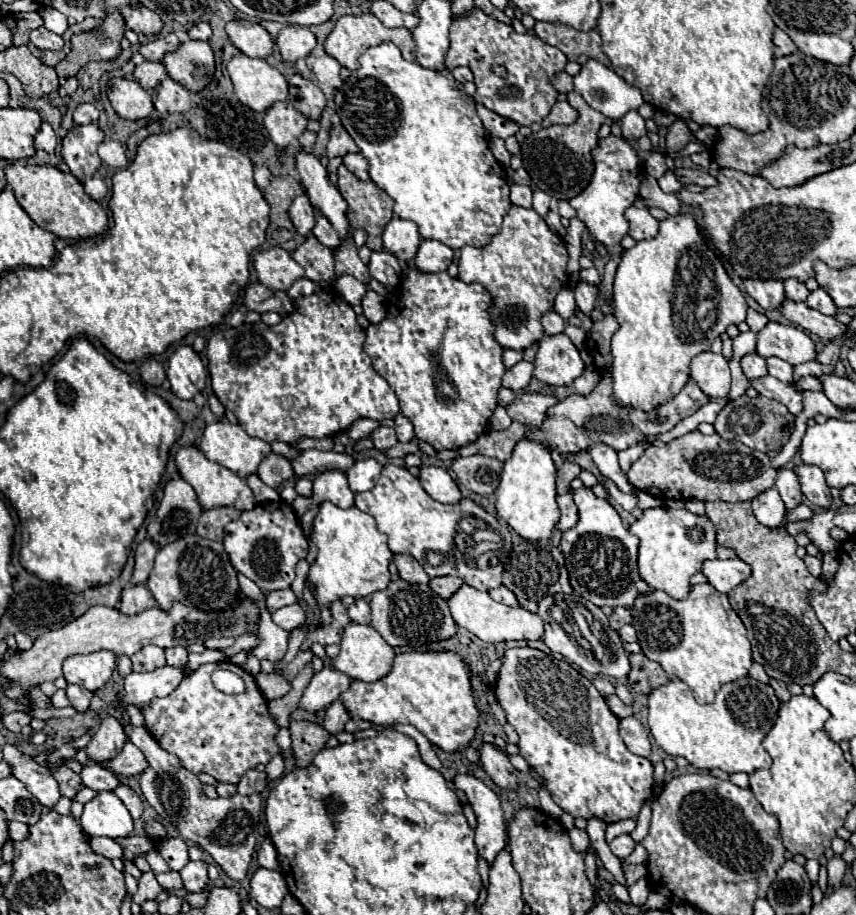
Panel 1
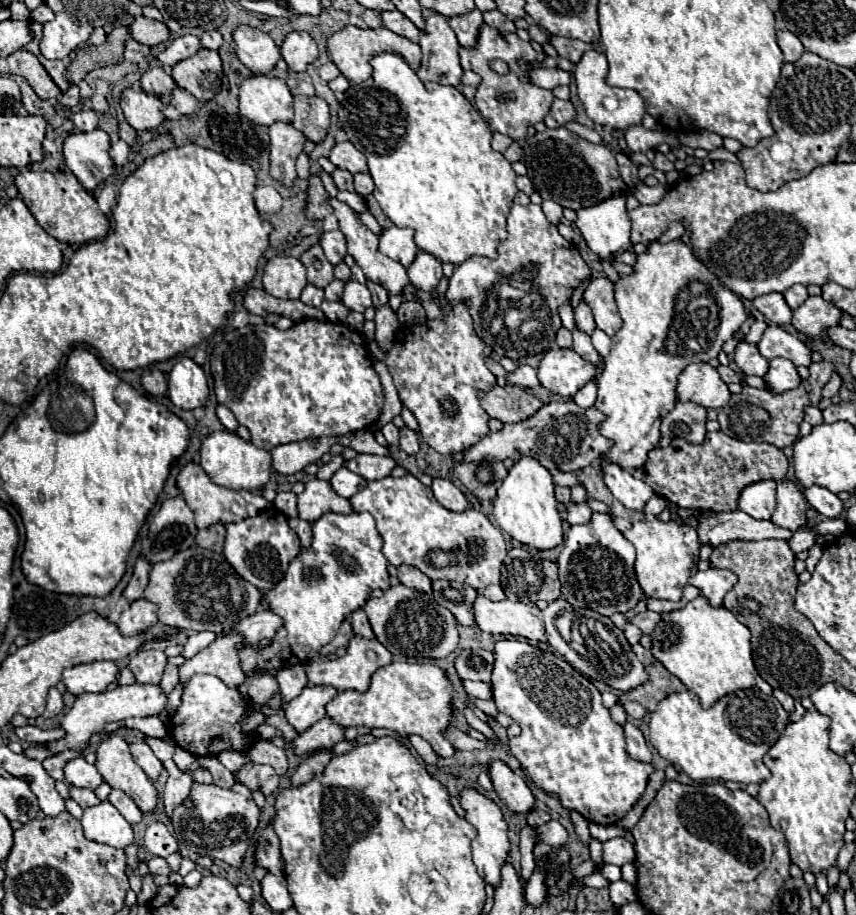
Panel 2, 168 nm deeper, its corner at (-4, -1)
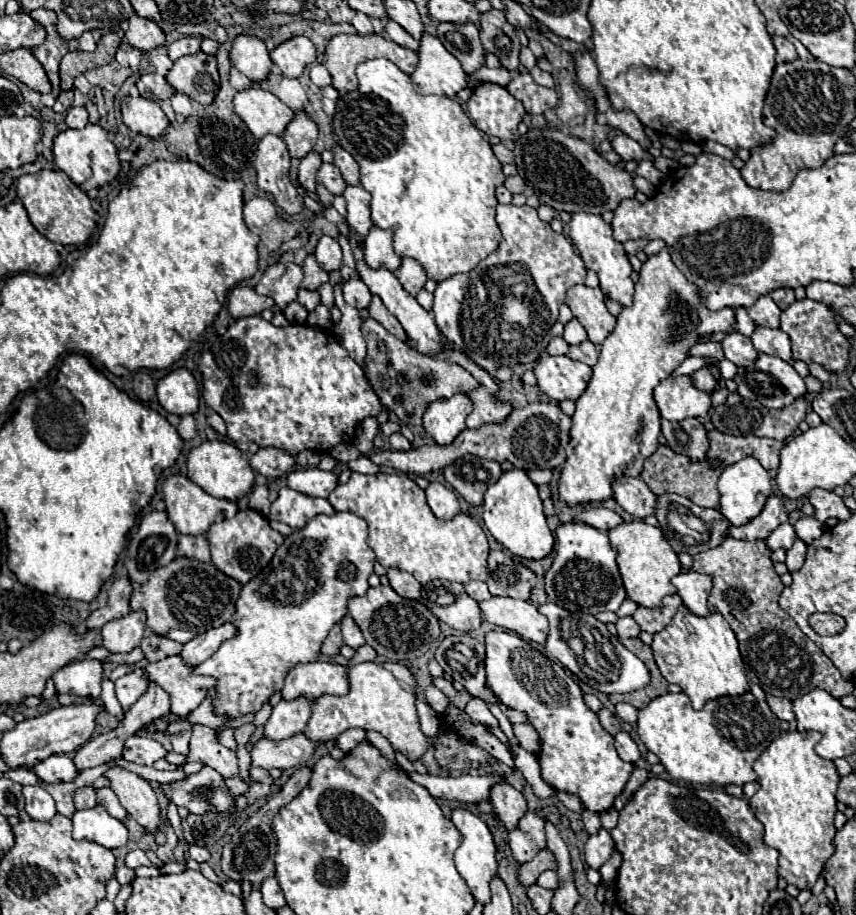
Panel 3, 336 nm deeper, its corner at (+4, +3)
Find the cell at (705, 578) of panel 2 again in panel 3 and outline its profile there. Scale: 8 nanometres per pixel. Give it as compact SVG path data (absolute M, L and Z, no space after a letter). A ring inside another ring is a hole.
M686 571L680 573L672 579L672 583L678 589L678 595L682 597L684 605L700 617L706 617L708 611L708 595L712 589L712 577L696 571Z

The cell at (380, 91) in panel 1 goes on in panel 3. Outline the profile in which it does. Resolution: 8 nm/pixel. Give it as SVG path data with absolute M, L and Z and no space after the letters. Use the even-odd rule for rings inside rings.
M370 59L358 65L356 69L358 75L358 89L350 91L350 93L342 93L336 101L336 113L334 113L334 133L338 135L338 143L356 159L356 163L360 165L360 185L370 191L372 201L370 201L370 209L372 209L372 221L374 225L382 227L382 229L396 229L394 231L394 251L400 257L412 257L418 263L422 263L422 267L426 269L428 277L434 281L442 281L454 273L470 273L478 261L486 259L502 241L498 223L496 223L496 187L504 185L504 173L502 173L502 163L494 157L494 151L488 143L488 137L476 129L476 125L470 121L470 117L466 115L466 111L462 109L462 105L456 99L450 97L438 97L438 95L418 95L412 87L410 77L398 69L398 65L394 65L390 59Z

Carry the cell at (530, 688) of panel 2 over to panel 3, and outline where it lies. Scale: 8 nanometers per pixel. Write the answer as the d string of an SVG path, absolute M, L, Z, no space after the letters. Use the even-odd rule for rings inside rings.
M490 629L486 633L486 651L486 687L502 705L526 713L528 723L540 737L536 757L542 781L554 791L566 791L580 797L584 809L592 813L612 809L614 799L626 787L636 765L618 757L614 737L602 729L598 713L586 705L580 685L560 663L550 661L514 633Z

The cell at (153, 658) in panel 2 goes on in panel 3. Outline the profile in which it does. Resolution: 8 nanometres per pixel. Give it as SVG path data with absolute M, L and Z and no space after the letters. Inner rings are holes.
M136 667L128 675L120 677L116 681L116 695L118 695L120 705L124 709L134 705L138 701L138 697L146 691L146 687L148 687L148 679L146 679L146 673L142 667Z

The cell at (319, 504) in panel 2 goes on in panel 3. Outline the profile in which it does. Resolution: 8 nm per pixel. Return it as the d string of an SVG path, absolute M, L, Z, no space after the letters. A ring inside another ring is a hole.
M282 487L278 499L270 507L270 519L282 521L292 529L302 529L312 517L316 515L334 515L336 509L330 505L328 499L312 497L290 487Z

